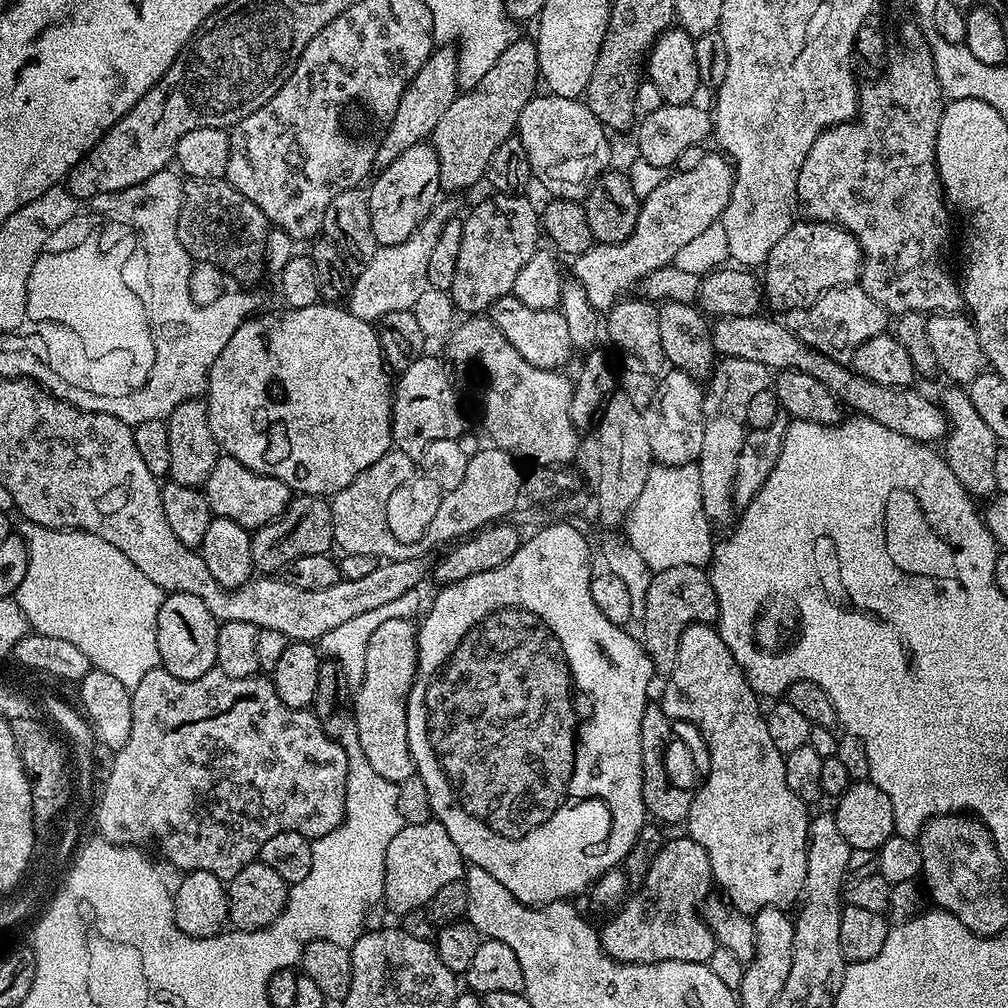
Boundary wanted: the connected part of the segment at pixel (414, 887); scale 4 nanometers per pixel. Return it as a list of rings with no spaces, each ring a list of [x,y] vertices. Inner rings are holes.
[[[435,818],[417,824],[404,824],[398,830],[398,834],[394,834],[394,838],[390,838],[390,846],[386,846],[383,903],[388,903],[389,910],[397,912],[397,914],[431,905],[434,894],[438,894],[438,890],[442,890],[442,886],[450,886],[450,882],[461,879],[465,871],[464,855],[460,853],[458,846],[454,846],[454,838],[450,838],[450,834],[446,834],[446,826],[439,824]]]

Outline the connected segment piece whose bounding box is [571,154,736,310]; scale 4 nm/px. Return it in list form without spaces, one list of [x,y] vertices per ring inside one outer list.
[[[715,155],[702,157],[681,176],[665,175],[664,181],[656,184],[654,190],[643,197],[638,222],[622,243],[593,243],[592,247],[571,261],[571,275],[586,292],[593,307],[597,310],[614,307],[617,299],[627,293],[624,292],[627,288],[635,289],[646,274],[673,263],[676,255],[687,250],[702,230],[717,223],[724,215],[736,173],[727,156]]]

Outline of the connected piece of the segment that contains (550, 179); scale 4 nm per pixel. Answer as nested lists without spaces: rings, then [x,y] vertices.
[[[551,94],[533,96],[522,110],[515,135],[526,146],[535,183],[540,183],[549,197],[583,201],[596,179],[609,171],[608,163],[612,160],[609,133],[583,99]]]

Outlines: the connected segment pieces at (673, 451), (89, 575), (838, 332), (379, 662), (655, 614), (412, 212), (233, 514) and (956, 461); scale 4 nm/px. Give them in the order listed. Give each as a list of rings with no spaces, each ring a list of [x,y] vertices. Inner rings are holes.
[[[668,370],[659,377],[656,389],[648,405],[643,405],[642,411],[646,422],[646,438],[650,438],[650,450],[653,461],[666,467],[682,467],[684,464],[695,465],[702,454],[702,402],[705,389],[698,385],[697,377]]]
[[[25,523],[22,535],[28,547],[28,569],[22,586],[18,586],[14,597],[16,605],[26,614],[29,625],[42,630],[43,634],[74,642],[93,668],[106,670],[106,674],[118,678],[122,686],[136,688],[150,670],[160,664],[158,654],[158,610],[165,593],[161,592],[118,546],[102,542],[89,532],[73,532],[59,528],[43,528],[37,524]]]
[[[859,283],[826,290],[826,294],[822,294],[822,298],[818,298],[807,309],[810,319],[802,339],[831,360],[851,361],[854,350],[858,350],[862,342],[875,336],[883,336],[890,328],[890,313],[878,306],[878,302],[874,302],[874,298],[870,298],[870,294],[866,294]]]
[[[390,618],[374,630],[366,646],[366,674],[355,689],[356,701],[351,701],[350,716],[370,762],[382,778],[399,786],[406,778],[416,775],[414,758],[406,738],[406,714],[408,713],[408,695],[416,677],[416,634],[417,625],[409,618]]]
[[[673,566],[656,572],[644,592],[644,636],[642,643],[644,652],[652,659],[653,669],[657,673],[671,674],[674,662],[678,658],[678,638],[682,636],[690,624],[712,624],[719,614],[719,599],[711,588],[709,573],[704,568],[694,566]]]
[[[425,142],[410,146],[400,157],[394,158],[390,166],[379,169],[376,181],[368,188],[370,198],[370,226],[374,226],[377,245],[394,246],[406,242],[420,223],[432,213],[433,206],[441,195],[438,158],[431,143]]]
[[[221,455],[216,461],[214,470],[210,470],[210,478],[206,478],[203,494],[210,506],[213,517],[230,518],[230,522],[238,522],[238,526],[255,530],[277,520],[286,511],[288,503],[294,499],[291,488],[273,476],[258,474],[233,456]]]
[[[948,386],[942,399],[944,415],[948,418],[948,434],[942,444],[942,455],[947,460],[954,478],[964,487],[965,492],[973,498],[988,498],[996,492],[994,482],[994,454],[998,441],[994,430],[982,422],[974,402],[970,402],[967,391],[960,386]],[[944,447],[944,448],[943,448]]]

